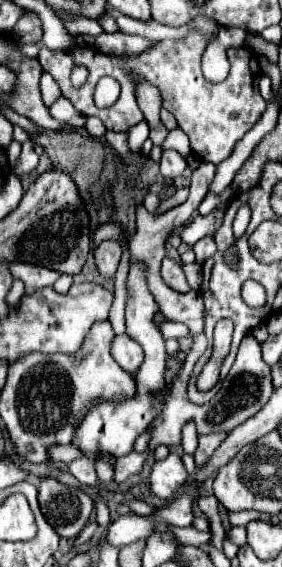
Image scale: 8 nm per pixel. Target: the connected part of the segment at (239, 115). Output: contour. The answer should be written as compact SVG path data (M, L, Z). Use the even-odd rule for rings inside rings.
M190 33L184 41L160 41L152 49L134 55L134 57L112 57L104 55L100 51L94 51L86 45L74 47L70 51L52 51L48 47L42 47L38 53L38 61L44 71L52 73L56 83L62 89L62 95L70 99L76 111L82 115L96 115L102 119L106 129L110 131L126 131L130 125L136 125L138 121L144 119L142 111L138 109L134 101L134 79L130 75L138 75L152 85L156 85L162 91L162 101L164 107L176 117L178 127L188 135L192 151L210 163L222 163L228 159L234 151L234 145L254 127L254 123L260 119L260 115L266 111L266 101L262 99L258 88L261 74L252 69L249 65L244 65L244 59L248 62L253 59L250 51L246 47L238 49L228 49L228 59L230 59L230 73L222 83L210 83L204 79L202 69L200 69L200 59L208 41L200 33ZM74 65L84 65L90 71L88 81L80 87L74 89L70 85L70 71ZM102 77L114 77L122 93L118 101L108 107L108 109L98 109L94 105L94 87L98 79Z

